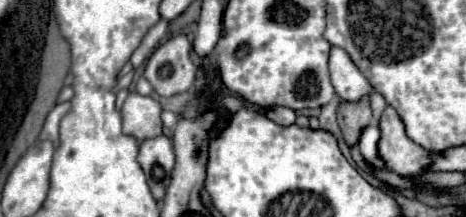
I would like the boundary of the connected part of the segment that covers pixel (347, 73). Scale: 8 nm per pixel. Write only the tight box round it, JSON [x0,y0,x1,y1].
[329,47,371,101]

